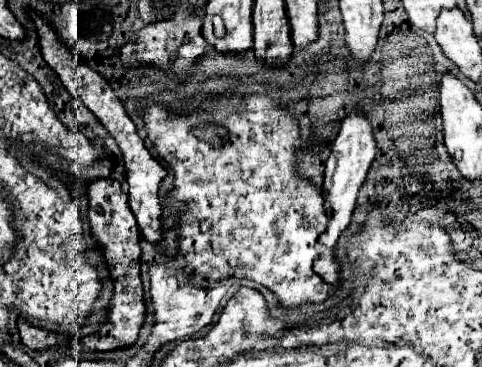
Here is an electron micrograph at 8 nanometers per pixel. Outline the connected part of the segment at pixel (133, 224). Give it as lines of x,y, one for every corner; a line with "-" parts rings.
100,179
90,183
88,187
88,199
90,199
90,225
94,229
94,235
102,239
106,249
106,259
110,269
114,271
114,285
116,293
112,297
112,307
108,313
108,321
100,325
98,335
114,339
114,349
132,347
138,339
140,327
144,325
146,317
146,303
142,293
142,281
140,281
140,243
138,243
138,221
134,219
134,213
128,205
128,195
122,191
122,185
114,179

